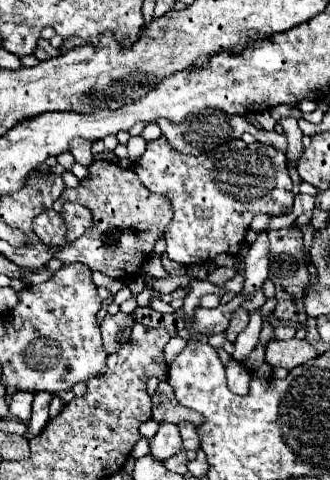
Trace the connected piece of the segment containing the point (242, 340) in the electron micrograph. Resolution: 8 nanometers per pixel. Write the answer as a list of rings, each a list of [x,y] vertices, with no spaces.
[[[257,311],[257,313],[251,313],[251,319],[249,319],[247,329],[239,333],[239,337],[235,341],[233,359],[237,359],[239,363],[243,363],[247,359],[247,355],[255,349],[255,345],[259,341],[259,333],[261,333],[261,315]]]

